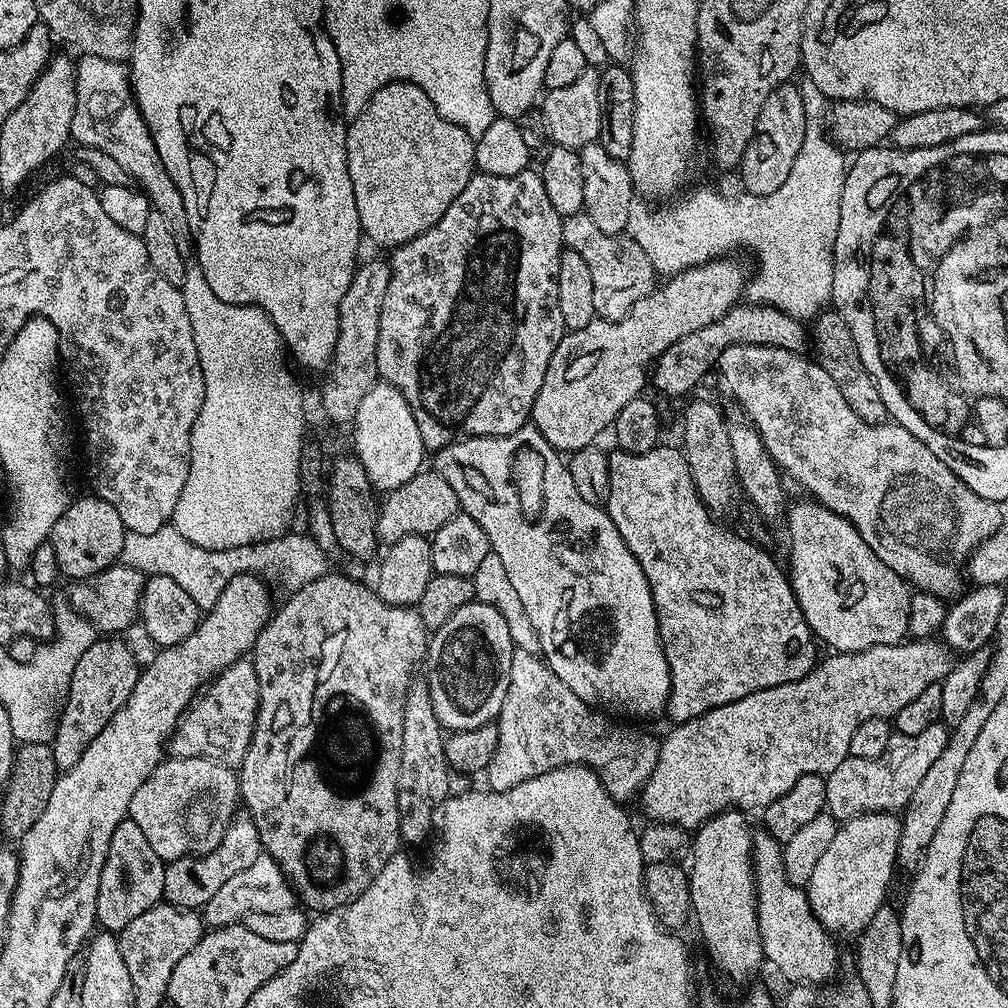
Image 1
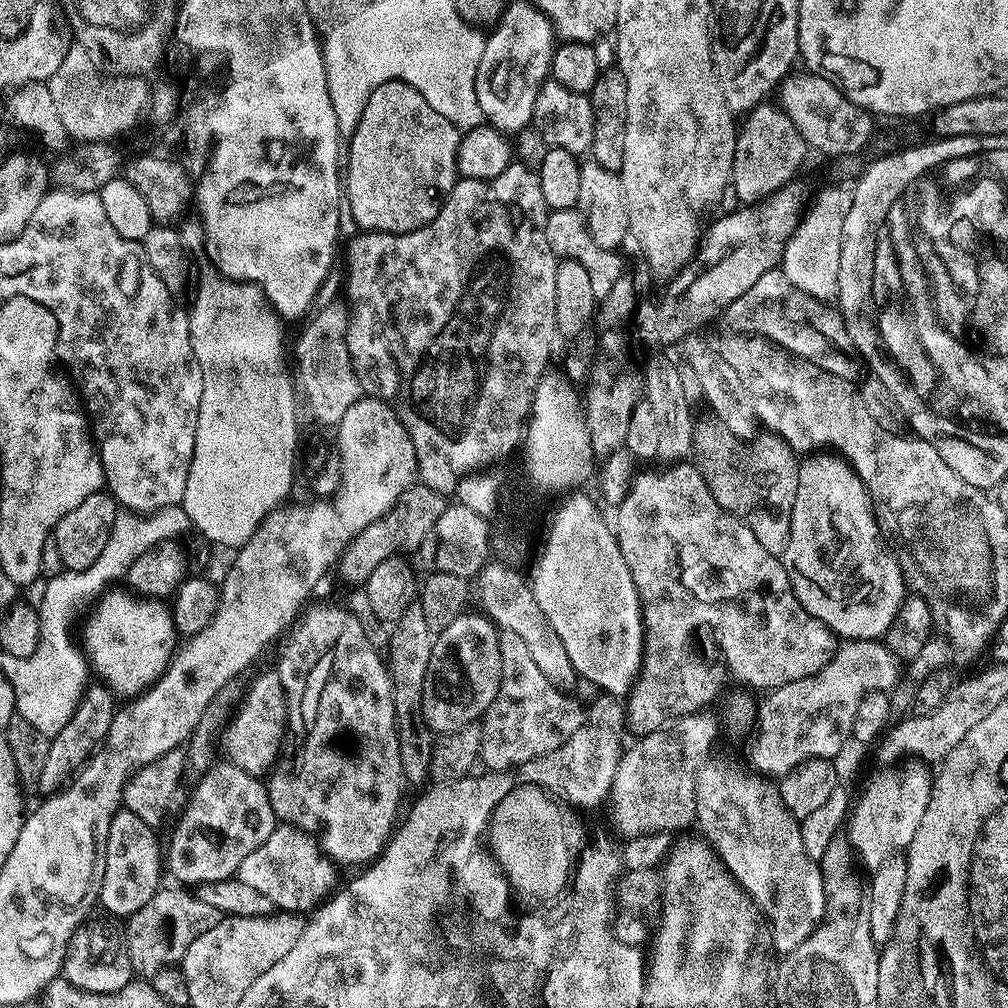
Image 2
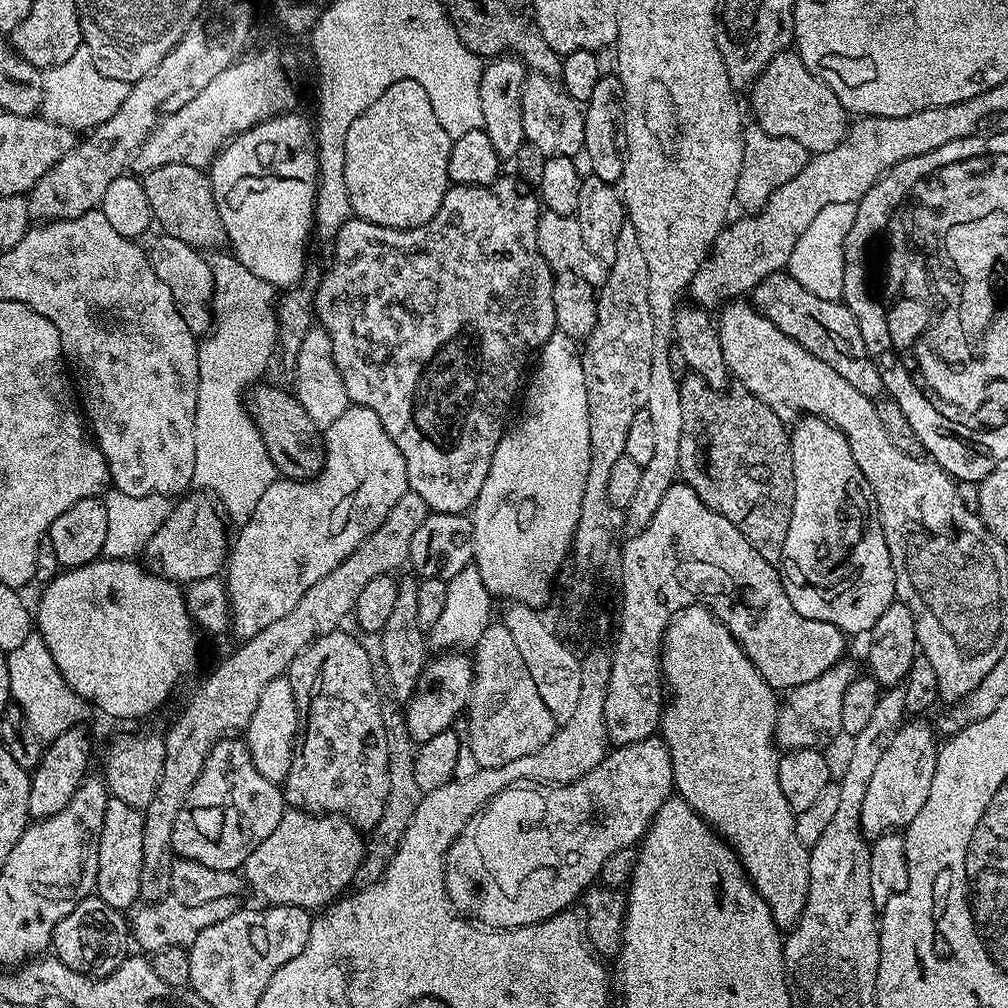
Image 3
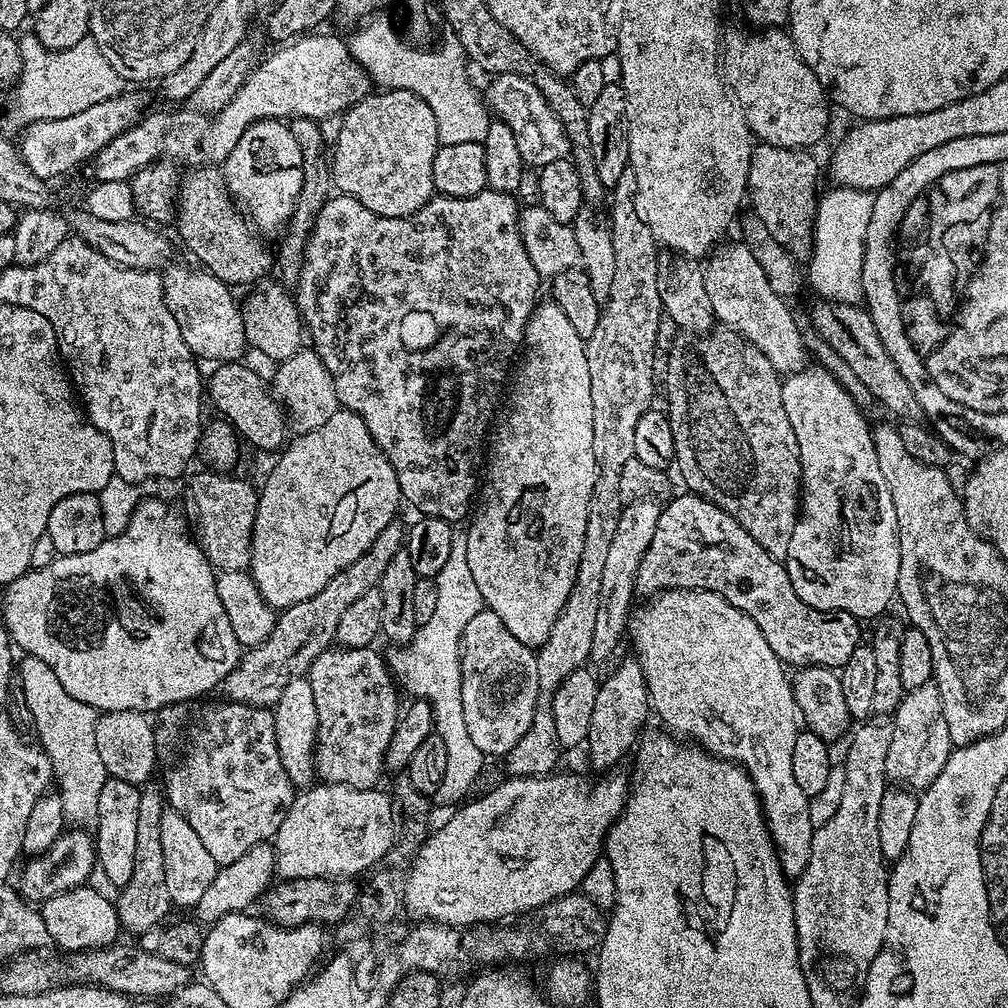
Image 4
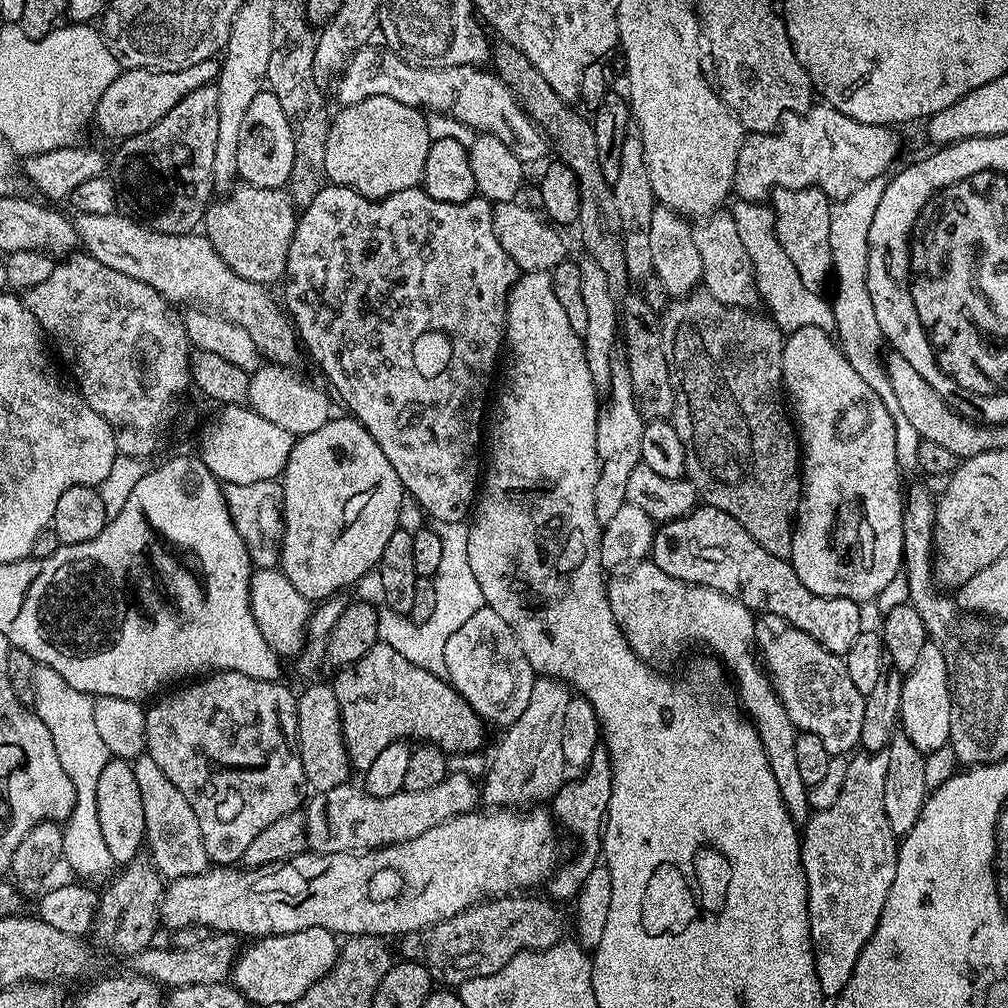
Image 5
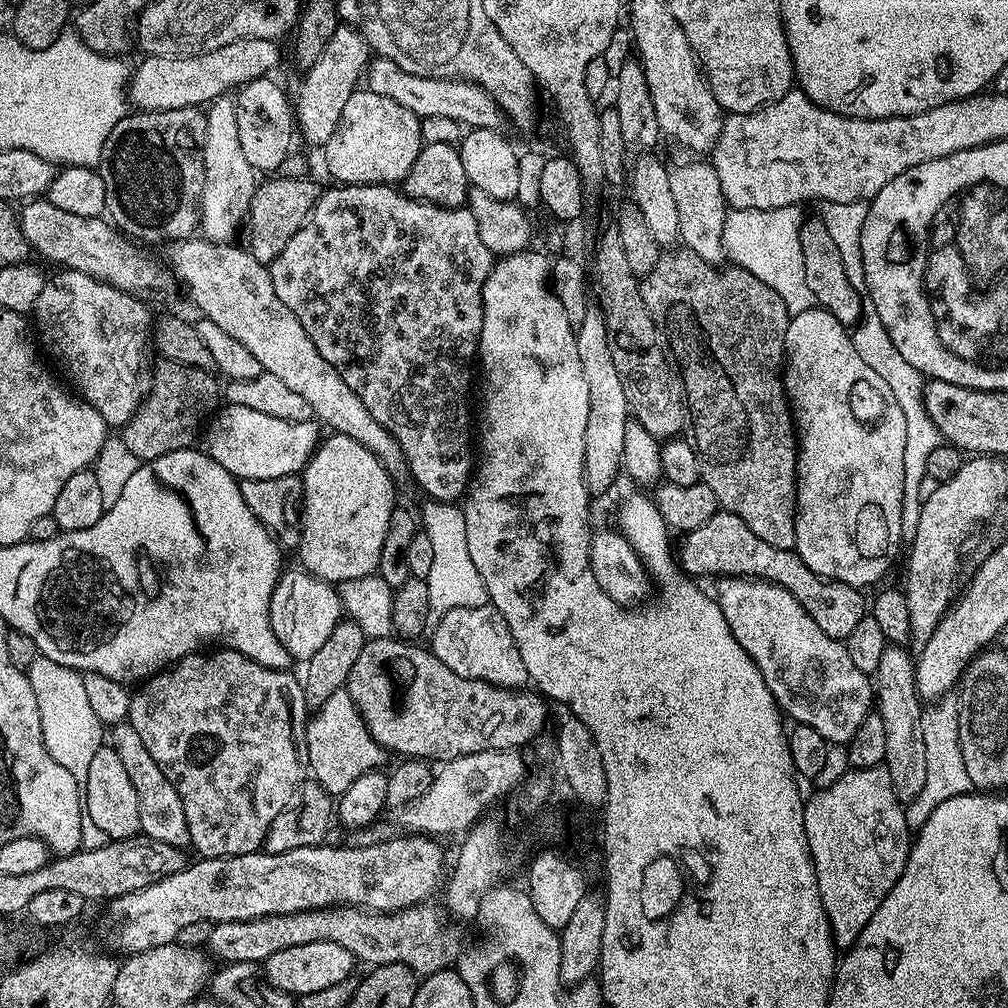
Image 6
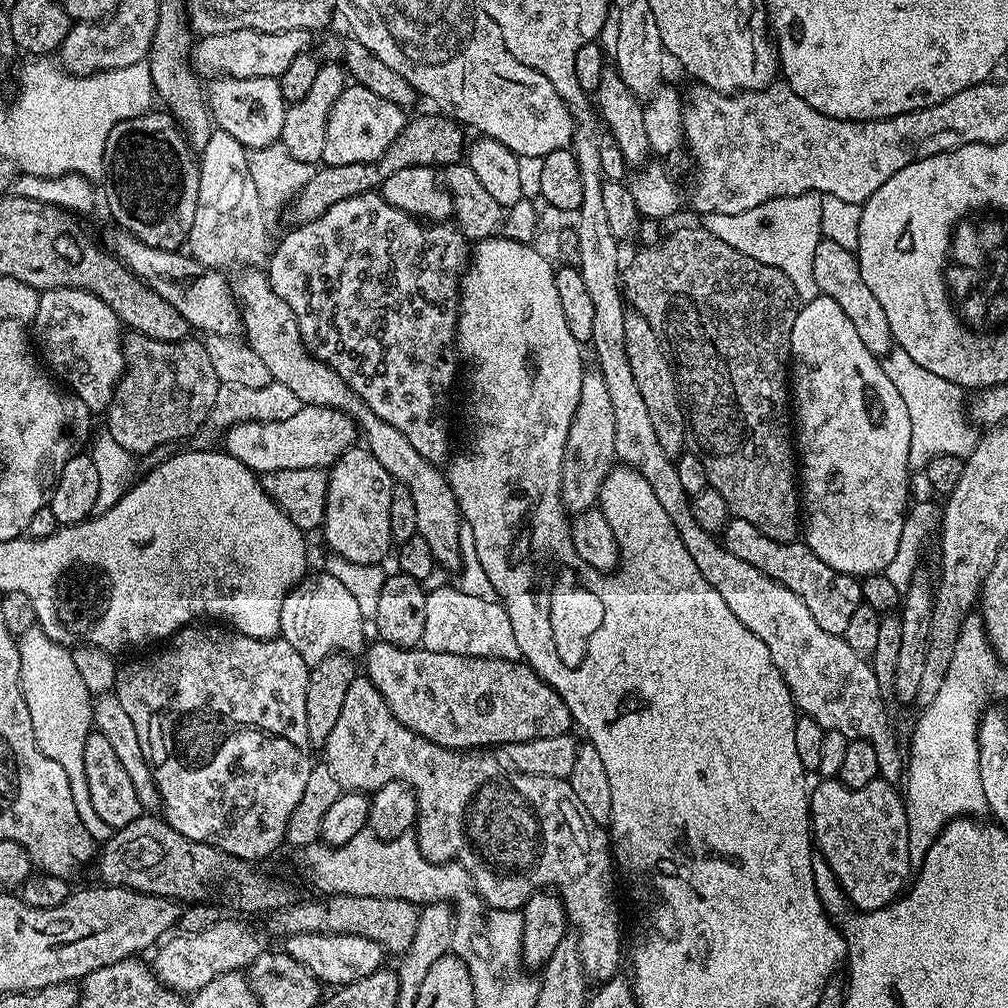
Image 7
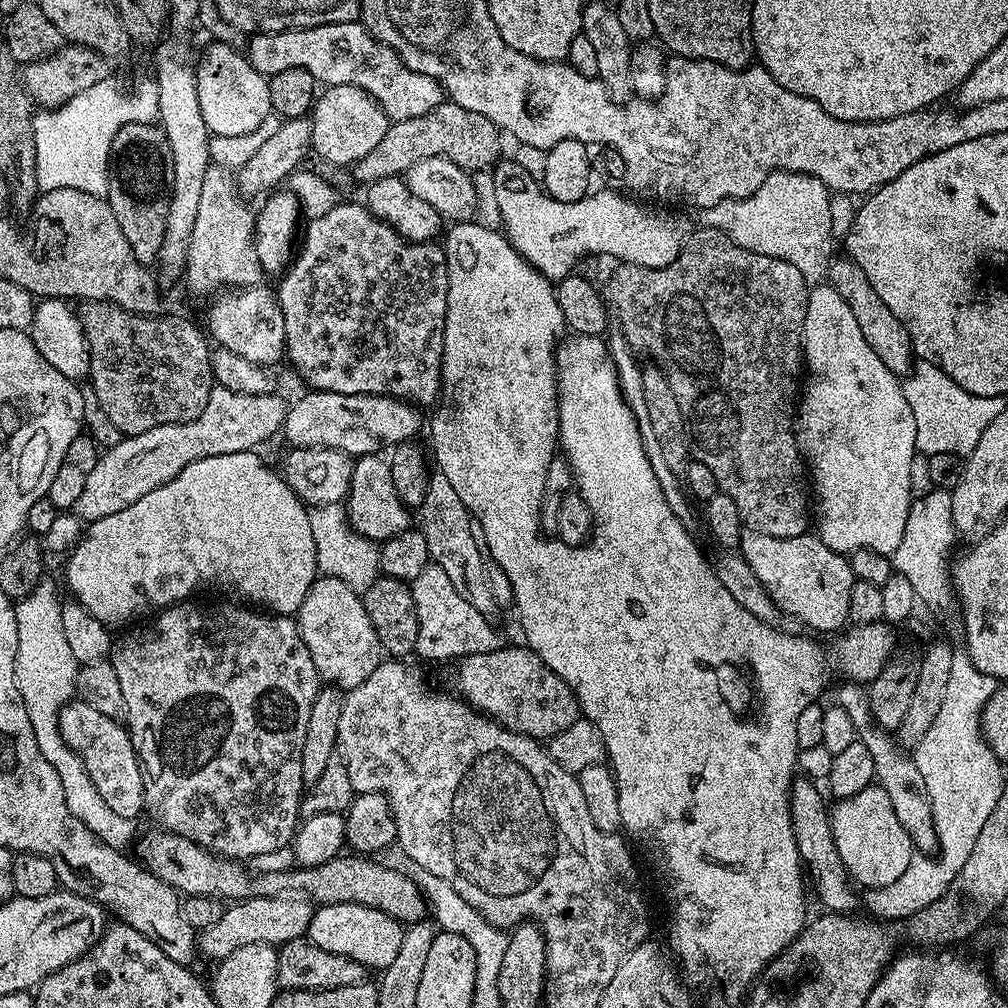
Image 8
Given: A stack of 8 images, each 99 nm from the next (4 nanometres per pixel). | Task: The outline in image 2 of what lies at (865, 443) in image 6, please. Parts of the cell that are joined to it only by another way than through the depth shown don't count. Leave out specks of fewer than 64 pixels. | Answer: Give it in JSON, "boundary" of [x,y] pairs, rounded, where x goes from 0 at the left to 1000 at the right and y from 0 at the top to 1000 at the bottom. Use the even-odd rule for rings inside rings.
{"boundary":[[[802,456],[793,461],[792,486],[784,510],[784,530],[776,559],[786,588],[809,615],[830,632],[842,635],[873,635],[899,590],[897,571],[889,553],[879,543],[865,509],[865,497],[849,468],[836,459]]]}

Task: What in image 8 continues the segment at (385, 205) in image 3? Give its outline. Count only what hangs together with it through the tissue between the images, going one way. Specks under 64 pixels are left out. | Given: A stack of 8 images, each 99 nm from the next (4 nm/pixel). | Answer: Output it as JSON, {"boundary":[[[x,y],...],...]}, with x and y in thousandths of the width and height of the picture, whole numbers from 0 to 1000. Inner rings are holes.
{"boundary":[[[324,84],[313,96],[309,106],[308,120],[310,122],[309,150],[317,154],[322,163],[348,165],[354,163],[375,141],[379,141],[379,133],[383,133],[387,122],[379,105],[373,103],[363,89],[355,89],[355,85]]]}

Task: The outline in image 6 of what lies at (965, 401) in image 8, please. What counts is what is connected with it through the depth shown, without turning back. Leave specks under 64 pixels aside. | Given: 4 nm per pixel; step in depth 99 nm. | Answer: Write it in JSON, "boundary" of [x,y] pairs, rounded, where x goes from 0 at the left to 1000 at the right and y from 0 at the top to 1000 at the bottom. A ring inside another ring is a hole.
{"boundary":[[[858,309],[844,326],[843,332],[847,347],[851,347],[851,355],[855,355],[855,359],[859,359],[859,363],[863,363],[863,367],[869,368],[874,375],[879,375],[879,383],[883,383],[891,404],[899,414],[899,446],[895,453],[898,486],[893,535],[898,541],[904,542],[907,538],[907,529],[911,526],[911,514],[915,511],[915,499],[911,496],[909,483],[919,471],[919,454],[923,454],[925,447],[935,438],[931,423],[927,423],[923,411],[919,411],[917,402],[919,377],[914,369],[903,363],[903,359],[899,359],[899,355],[895,355],[895,351],[891,351],[891,343],[883,339],[883,331],[879,331],[879,323],[875,323],[875,315],[871,315],[869,310]]]}

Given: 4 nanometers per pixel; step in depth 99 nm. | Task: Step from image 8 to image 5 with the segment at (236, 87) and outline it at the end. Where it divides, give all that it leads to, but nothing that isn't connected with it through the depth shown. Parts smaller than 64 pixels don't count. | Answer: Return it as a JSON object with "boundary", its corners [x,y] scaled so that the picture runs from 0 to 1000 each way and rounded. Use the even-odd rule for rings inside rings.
{"boundary":[[[260,89],[248,101],[248,106],[244,109],[244,117],[240,117],[240,129],[236,132],[236,153],[234,154],[234,174],[242,183],[250,183],[254,187],[282,187],[289,177],[289,166],[292,165],[292,138],[289,136],[288,121],[285,120],[284,113],[281,112],[280,104],[269,89]]]}

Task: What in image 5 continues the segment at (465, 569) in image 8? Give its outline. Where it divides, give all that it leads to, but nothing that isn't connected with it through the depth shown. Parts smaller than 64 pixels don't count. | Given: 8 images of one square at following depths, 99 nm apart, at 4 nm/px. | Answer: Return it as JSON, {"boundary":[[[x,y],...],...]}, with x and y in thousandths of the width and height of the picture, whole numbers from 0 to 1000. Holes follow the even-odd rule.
{"boundary":[[[118,209],[107,212],[78,211],[74,215],[75,232],[82,249],[92,254],[101,264],[109,264],[109,268],[117,268],[117,272],[125,272],[129,276],[137,276],[137,280],[145,280],[145,284],[153,284],[157,292],[161,292],[164,298],[172,303],[187,302],[183,304],[197,304],[202,308],[209,308],[217,312],[223,317],[232,319],[252,335],[252,343],[256,343],[259,354],[271,361],[283,363],[293,362],[293,357],[300,353],[300,345],[296,340],[296,331],[289,318],[284,314],[283,309],[277,301],[270,299],[270,294],[265,285],[252,280],[244,280],[244,276],[236,276],[224,260],[212,248],[205,234],[201,232],[188,232],[174,234],[173,232],[161,232],[157,228],[149,228],[144,222],[138,222]]]}

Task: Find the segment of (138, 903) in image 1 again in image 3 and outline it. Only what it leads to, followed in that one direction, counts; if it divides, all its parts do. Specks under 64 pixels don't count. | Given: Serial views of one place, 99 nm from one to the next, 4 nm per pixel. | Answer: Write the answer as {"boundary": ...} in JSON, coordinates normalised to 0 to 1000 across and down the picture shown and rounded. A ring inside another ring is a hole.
{"boundary":[[[114,792],[108,793],[105,812],[101,812],[101,831],[97,835],[97,871],[93,885],[110,901],[126,903],[139,893],[142,813],[140,803]]]}

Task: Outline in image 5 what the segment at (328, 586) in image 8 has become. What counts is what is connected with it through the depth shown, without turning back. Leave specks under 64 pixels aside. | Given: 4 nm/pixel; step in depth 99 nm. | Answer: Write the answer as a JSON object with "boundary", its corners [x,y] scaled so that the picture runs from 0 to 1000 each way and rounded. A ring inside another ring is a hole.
{"boundary":[[[277,563],[254,563],[250,573],[246,577],[246,596],[251,615],[256,619],[256,625],[260,627],[260,633],[264,635],[264,641],[268,641],[275,651],[285,653],[293,652],[302,641],[306,625],[306,614],[310,611],[311,596],[305,595],[282,572]]]}

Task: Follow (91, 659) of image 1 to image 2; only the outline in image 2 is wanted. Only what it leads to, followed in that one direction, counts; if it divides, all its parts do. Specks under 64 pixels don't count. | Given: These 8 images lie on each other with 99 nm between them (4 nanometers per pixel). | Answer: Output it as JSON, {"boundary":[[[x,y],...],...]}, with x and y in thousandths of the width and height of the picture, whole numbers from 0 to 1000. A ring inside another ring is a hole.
{"boundary":[[[92,677],[83,683],[71,711],[65,716],[65,720],[62,720],[62,724],[58,724],[58,728],[50,733],[49,748],[38,777],[39,784],[44,785],[44,788],[59,786],[91,753],[107,731],[109,716],[115,709],[116,701],[116,695],[102,679]]]}

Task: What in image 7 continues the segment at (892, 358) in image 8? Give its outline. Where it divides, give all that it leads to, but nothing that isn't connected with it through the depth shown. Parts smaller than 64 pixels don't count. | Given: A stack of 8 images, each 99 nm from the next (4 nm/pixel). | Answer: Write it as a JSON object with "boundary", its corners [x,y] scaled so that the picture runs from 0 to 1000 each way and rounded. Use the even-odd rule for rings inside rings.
{"boundary":[[[813,238],[808,251],[807,274],[812,282],[813,293],[827,296],[827,300],[831,300],[831,304],[835,304],[836,311],[839,312],[839,315],[843,315],[843,320],[847,323],[851,335],[855,335],[859,347],[863,347],[871,355],[880,353],[887,344],[883,331],[883,319],[879,319],[879,312],[875,309],[871,296],[867,296],[867,292],[860,286],[859,280],[855,280],[853,260],[850,258],[848,250],[831,244],[831,240]]]}

